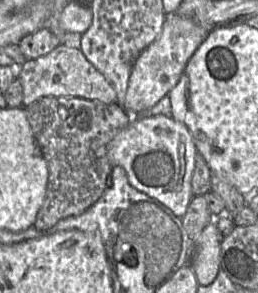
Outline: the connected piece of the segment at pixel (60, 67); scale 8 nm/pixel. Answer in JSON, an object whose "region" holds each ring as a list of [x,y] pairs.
{"region":[[[60,44],[45,56],[27,60],[16,68],[16,71],[23,87],[24,108],[43,97],[78,97],[104,104],[117,101],[116,92],[111,84],[77,48]]]}

